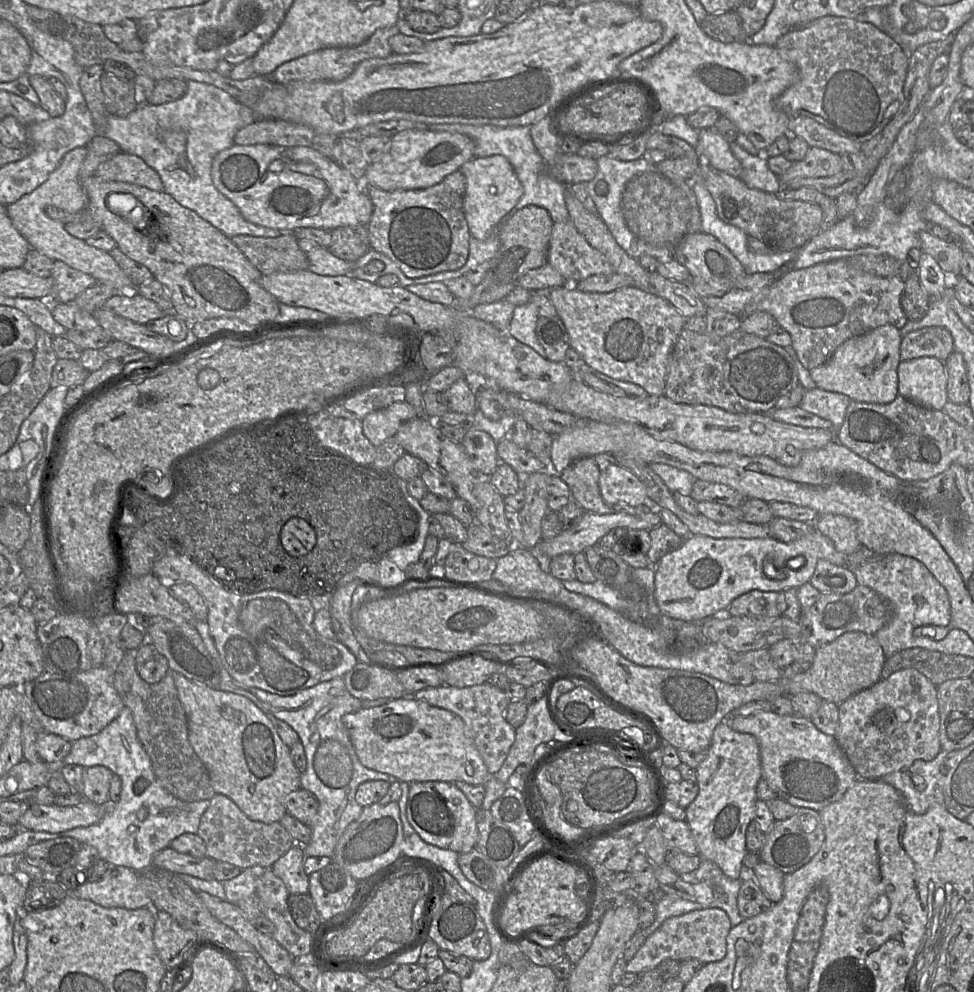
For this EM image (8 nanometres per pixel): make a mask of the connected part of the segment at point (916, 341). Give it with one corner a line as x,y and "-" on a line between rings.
928,326
911,331
902,338
901,360
919,357
935,357
945,360
954,351
953,338
948,330
940,326

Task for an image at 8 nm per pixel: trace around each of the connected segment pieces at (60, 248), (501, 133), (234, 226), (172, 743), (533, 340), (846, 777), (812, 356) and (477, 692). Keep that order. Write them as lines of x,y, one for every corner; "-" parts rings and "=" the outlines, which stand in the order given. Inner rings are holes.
86,146
77,147
66,153
58,167
42,185
31,193
23,195
13,204
6,206
7,214
15,228
27,240
32,249
91,275
98,283
110,284
116,291
134,291
135,287
130,279
109,252
90,246
85,240
74,237
66,231
62,222
50,218
45,213
45,209
49,205
61,208
68,213
77,213
86,207
87,194
83,187
83,181
80,180
80,168
87,153
=
455,123
428,124
428,128
435,132
451,132
468,136
475,144
474,152
478,152
482,157
502,155
508,159
523,186
523,195
516,206
501,219
501,223
505,223
518,210
528,205
545,208
554,223
570,219
565,203
565,194
568,187
566,184
556,181
548,174
547,166
532,141
531,126
498,127
488,124
469,125
=
186,81
188,89
179,99
161,105
137,105
124,117
109,115
101,135
116,142
121,151
143,159
160,176
165,192
180,205
196,212
201,218
227,237
248,235
274,238
283,232
253,224
244,219
237,206
213,184
211,168
215,156
233,146
236,132
257,118
253,110
236,101
226,91
203,82
-
166,131
181,131
186,136
183,155
173,152
163,142
=
125,651
114,672
114,686
132,712
138,739
151,760
156,780
181,801
210,801
216,793
207,769
189,743
188,721
172,673
168,672
158,683
147,683
136,670
136,651
=
527,302
524,305
516,306
507,333
546,358
545,351
536,336
538,318
539,315
532,303
=
762,711
750,716
727,718
736,732
756,737
760,747
762,778
782,798
796,807
820,811
838,801
859,777
834,736
817,729
800,715
780,716
=
846,258
822,262
811,266
809,268
800,269
800,270
793,270
783,276
780,276
776,279
776,281
771,285
769,289
764,289
760,293
758,293
752,301
747,305
746,311
743,316
746,316
753,312
767,312
771,314
775,320
777,321
778,325
784,328
791,336
792,346
797,354
799,361
803,364
803,366
808,369
809,371
824,365
835,353
838,347
843,344
846,340
864,334
870,330
873,330
877,327
883,325
893,325
899,330
902,329
906,323
908,322
908,318
905,315
902,307
901,307
901,296
905,289
905,281
899,277
881,277
877,276
863,270
857,269
853,267
=
486,683
470,687
441,685
425,688
414,695
416,700
423,700
432,706
457,714
465,723
472,739
490,775
495,775
502,767
515,740
515,729
506,721
505,711
511,701
504,690

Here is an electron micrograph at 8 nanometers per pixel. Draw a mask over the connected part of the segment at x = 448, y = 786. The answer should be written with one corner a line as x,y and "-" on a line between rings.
442,781
411,782
406,815
410,825
426,843
457,853
470,852
476,847
479,832
477,809
454,783

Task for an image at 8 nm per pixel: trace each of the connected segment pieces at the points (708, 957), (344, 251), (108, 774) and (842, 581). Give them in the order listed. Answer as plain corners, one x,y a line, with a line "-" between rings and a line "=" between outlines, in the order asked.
703,908
666,919
646,938
635,956
627,962
625,972
642,973
657,968
666,959
697,959
703,964
720,961
726,955
726,938
732,928
729,916
721,908
=
367,226
335,228
330,234
331,243
327,249
348,263
355,263
370,249
=
104,766
84,768
81,795
84,800
98,806
109,801
109,788
114,773
=
819,559
810,579
820,593
847,594
858,585
855,574
848,568

